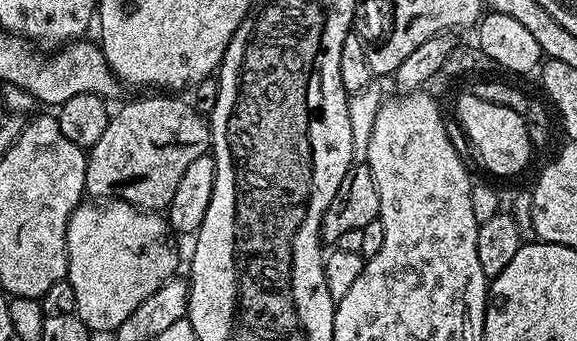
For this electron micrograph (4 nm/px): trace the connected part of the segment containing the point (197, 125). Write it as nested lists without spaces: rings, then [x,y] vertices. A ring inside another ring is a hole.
[[[140,99],[137,103],[128,103],[117,115],[115,112],[109,118],[106,133],[102,133],[102,137],[98,137],[96,144],[87,152],[85,192],[91,196],[104,187],[104,191],[111,195],[114,187],[118,187],[122,193],[138,195],[134,193],[138,191],[134,185],[143,183],[140,191],[144,191],[149,186],[145,179],[147,177],[158,181],[156,193],[152,185],[152,195],[158,195],[160,209],[167,208],[176,180],[186,165],[202,154],[200,143],[207,144],[209,139],[209,120],[191,102],[183,103],[180,99]]]

